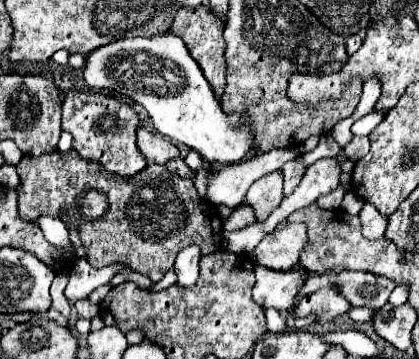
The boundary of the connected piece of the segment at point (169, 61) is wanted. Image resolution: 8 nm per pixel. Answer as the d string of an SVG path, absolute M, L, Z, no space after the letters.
M162 32L150 38L124 38L100 46L86 56L82 76L88 88L108 88L142 104L162 136L200 152L212 168L234 164L256 154L250 128L238 126L240 114L226 114L222 110L200 66L190 56L186 42L174 32Z

